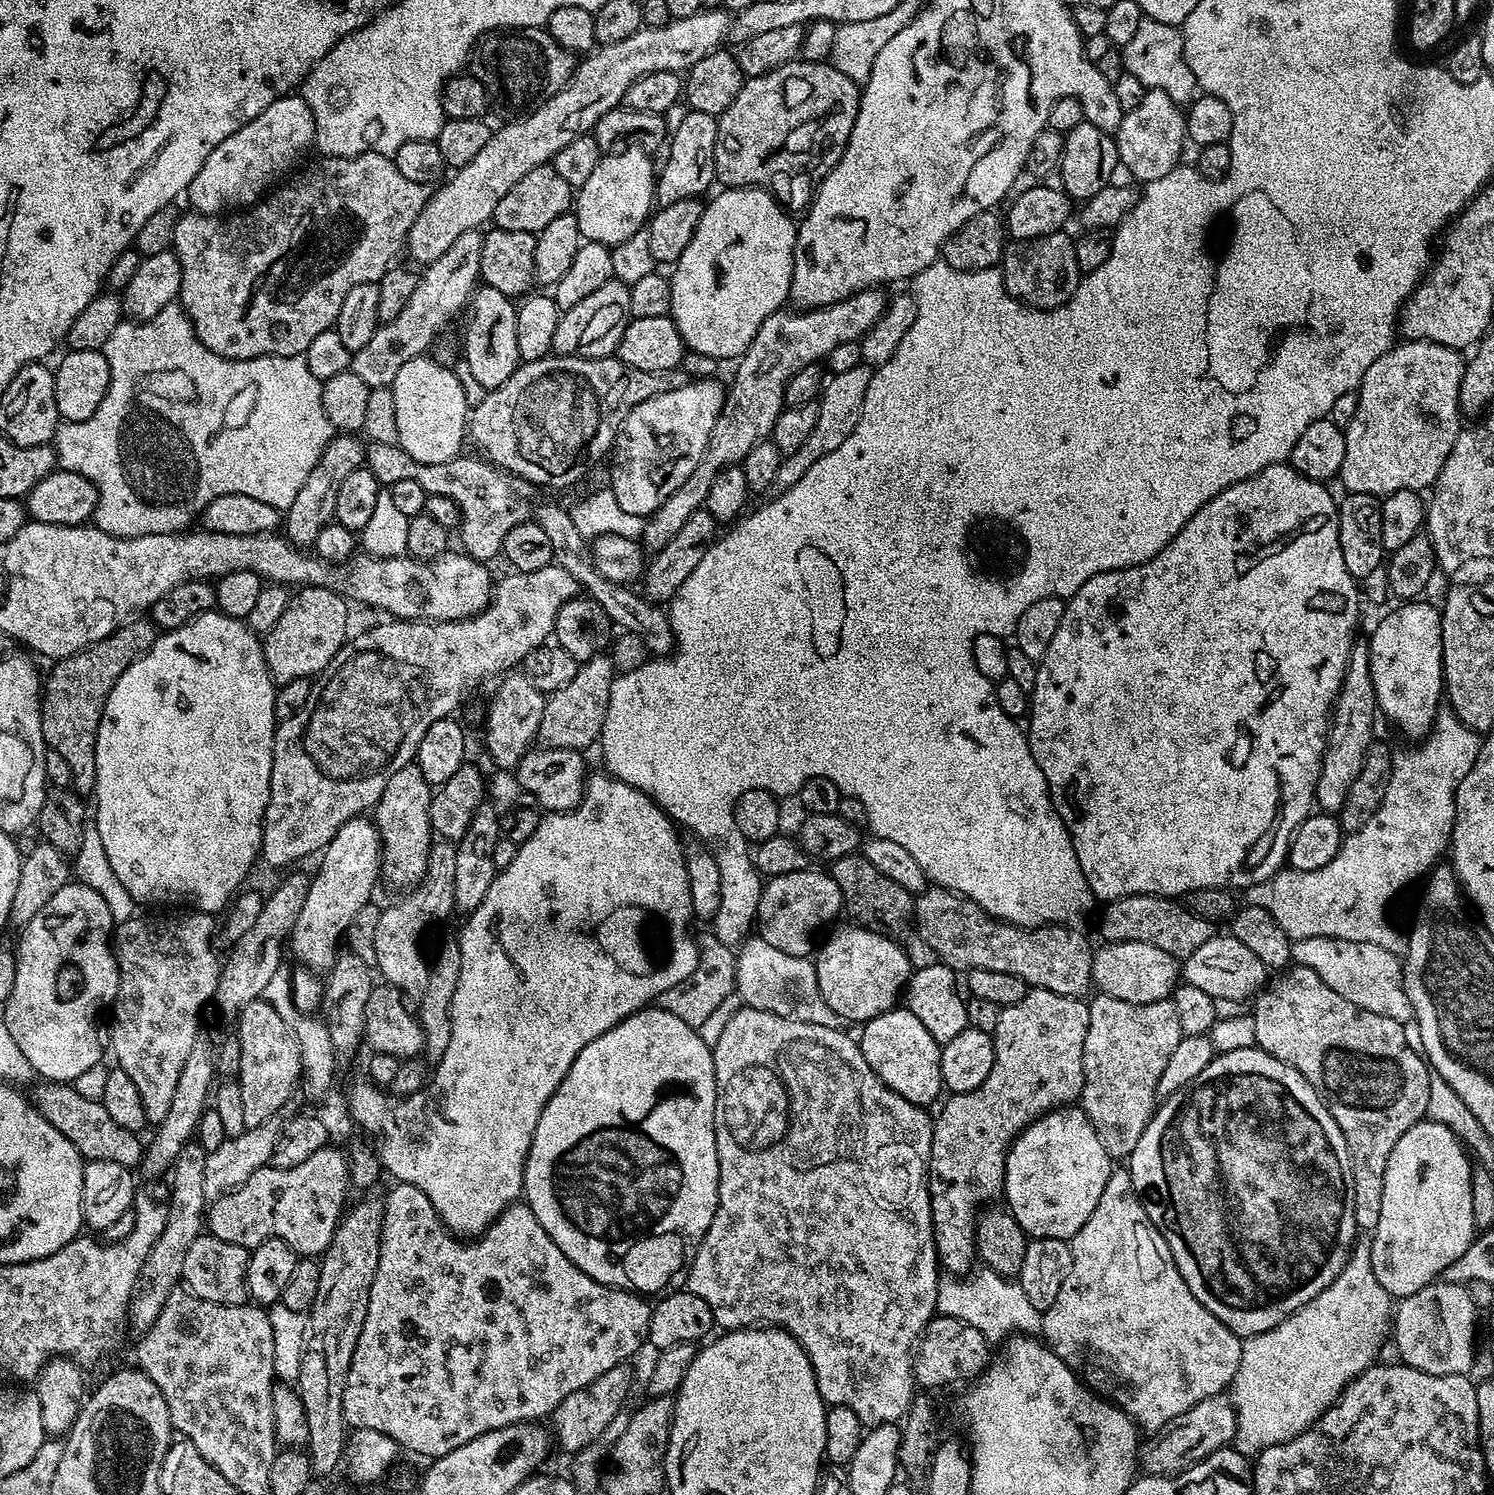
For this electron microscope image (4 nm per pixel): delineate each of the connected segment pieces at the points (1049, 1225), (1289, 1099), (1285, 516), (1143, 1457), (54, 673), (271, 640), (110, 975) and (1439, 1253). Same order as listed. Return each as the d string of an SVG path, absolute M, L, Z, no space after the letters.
M1056 1108L1053 1112L1038 1117L1012 1143L1006 1158L1002 1196L1005 1201L1008 1199L1008 1211L1029 1238L1058 1238L1071 1241L1072 1236L1082 1230L1086 1218L1094 1214L1094 1206L1098 1206L1098 1198L1102 1198L1102 1190L1106 1190L1106 1182L1110 1182L1113 1167L1112 1157L1106 1154L1102 1142L1098 1142L1098 1134L1094 1134L1094 1126L1090 1118L1086 1118L1083 1108Z
M1255 1046L1232 1048L1229 1052L1221 1051L1212 1059L1210 1066L1194 1078L1194 1082L1184 1084L1171 1096L1167 1097L1152 1113L1152 1120L1146 1126L1138 1146L1134 1146L1126 1164L1134 1182L1134 1190L1154 1226L1166 1238L1170 1254L1186 1282L1190 1294L1214 1314L1236 1336L1247 1338L1257 1336L1282 1322L1294 1310L1306 1306L1310 1298L1320 1296L1322 1290L1330 1286L1344 1270L1348 1257L1352 1254L1358 1229L1354 1222L1354 1178L1350 1174L1350 1154L1346 1150L1346 1138L1334 1122L1324 1099L1286 1062L1266 1054Z
M1281 462L1274 466L1266 466L1266 470L1258 470L1258 474L1210 498L1210 502L1206 502L1206 506L1202 506L1202 510L1198 510L1198 514L1194 514L1194 518L1190 518L1190 522L1186 522L1182 530L1178 530L1174 539L1162 551L1154 554L1154 558L1133 568L1098 574L1087 580L1073 596L1067 597L1062 622L1058 622L1058 630L1046 654L1038 661L1036 685L1030 694L1030 711L1026 717L1026 735L1030 750L1034 754L1034 762L1038 762L1048 783L1052 805L1058 810L1066 830L1072 835L1074 854L1078 854L1078 866L1082 866L1082 874L1086 874L1086 882L1097 901L1120 900L1123 896L1184 898L1189 892L1197 892L1203 888L1229 890L1249 888L1261 880L1268 880L1273 872L1281 869L1284 857L1288 854L1289 839L1296 832L1297 826L1313 811L1316 783L1324 757L1324 745L1328 739L1328 725L1354 643L1352 631L1356 628L1356 615L1360 612L1360 604L1362 605L1362 592L1358 587L1358 581L1346 570L1346 561L1342 558L1342 546L1338 542L1338 500L1324 488L1327 487L1321 481L1306 478L1292 467L1291 463Z
M1227 1395L1211 1396L1198 1402L1198 1406L1190 1406L1186 1414L1170 1418L1166 1426L1151 1433L1147 1439L1140 1446L1139 1467L1149 1476L1176 1476L1205 1460L1211 1452L1229 1447L1235 1441L1236 1411Z
M129 619L106 638L65 660L55 661L42 684L40 717L44 743L51 751L66 758L72 775L72 788L80 794L91 793L96 786L96 739L106 698L110 698L114 682L118 682L124 671L148 651L158 635L151 619L136 619Z
M301 587L300 592L288 601L288 609L274 622L274 626L263 637L264 657L268 672L277 685L298 678L315 678L338 654L344 641L349 639L348 604L339 592L331 588Z
M70 882L66 886L62 886L62 890L58 890L58 894L54 894L54 898L50 898L50 902L46 902L46 906L42 906L42 910L38 910L38 914L34 914L34 918L30 918L30 922L23 925L19 932L20 944L15 945L18 975L14 978L14 990L10 990L8 1003L2 1008L2 1019L6 1022L6 1030L10 1030L10 1038L14 1038L18 1050L22 1050L22 1054L26 1054L26 1062L30 1062L33 1073L37 1077L40 1076L41 1081L75 1082L78 1074L86 1074L86 1070L90 1070L90 1066L101 1063L102 1057L100 1055L106 1052L106 1036L105 1033L104 1036L100 1033L100 1015L103 1012L105 1015L111 1009L118 994L120 975L116 965L114 925L110 918L110 909L107 908L106 901L98 893L90 890L90 886L79 882Z
M1422 1119L1410 1126L1402 1138L1398 1138L1394 1150L1390 1150L1390 1162L1386 1162L1386 1178L1382 1182L1382 1215L1378 1217L1378 1226L1370 1234L1372 1244L1368 1248L1368 1263L1385 1294L1393 1298L1418 1294L1418 1290L1443 1277L1450 1262L1466 1254L1476 1228L1470 1198L1473 1167L1473 1161L1459 1137L1438 1122Z

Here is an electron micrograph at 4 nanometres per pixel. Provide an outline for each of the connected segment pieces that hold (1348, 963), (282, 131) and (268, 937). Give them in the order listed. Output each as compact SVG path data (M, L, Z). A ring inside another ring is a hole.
M1319 936L1292 941L1292 960L1314 970L1334 994L1346 998L1346 1002L1354 1002L1354 1006L1362 1010L1370 1010L1370 1014L1394 1018L1402 1025L1413 1019L1410 998L1404 989L1402 960L1397 953L1382 950L1382 946L1374 946L1374 942L1350 942Z
M289 94L278 98L270 102L258 118L250 118L242 130L234 130L230 138L218 142L218 146L210 150L210 158L202 162L202 170L198 170L194 182L190 182L186 200L201 216L219 216L247 209L297 167L300 152L311 149L315 138L314 114L303 95Z
M300 872L286 877L272 893L268 892L263 897L264 905L254 926L228 948L228 957L223 957L214 997L214 1004L220 1007L222 1015L239 1017L240 1011L250 1006L250 1002L263 997L270 978L274 978L276 971L282 966L283 960L280 959L284 952L286 956L285 944L292 935L292 927L298 914L302 914L302 902L306 902L308 882L309 877Z

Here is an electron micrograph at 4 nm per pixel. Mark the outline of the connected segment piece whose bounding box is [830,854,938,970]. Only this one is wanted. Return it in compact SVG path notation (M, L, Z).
M862 854L843 856L831 861L830 875L838 882L844 899L843 911L849 912L851 919L862 928L890 938L906 954L910 966L915 970L922 966L937 964L934 950L926 946L919 932L914 927L914 896L898 883L891 881L886 874L872 866Z

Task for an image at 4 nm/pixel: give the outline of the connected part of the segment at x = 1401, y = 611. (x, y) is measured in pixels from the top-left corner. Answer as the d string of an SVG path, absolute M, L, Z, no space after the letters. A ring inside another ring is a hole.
M1417 598L1401 603L1400 608L1388 612L1376 624L1372 638L1367 641L1369 648L1370 678L1373 679L1377 709L1381 717L1396 723L1400 732L1405 732L1412 742L1428 735L1436 721L1438 705L1444 692L1444 663L1442 662L1442 612L1439 607L1427 604L1427 599Z

